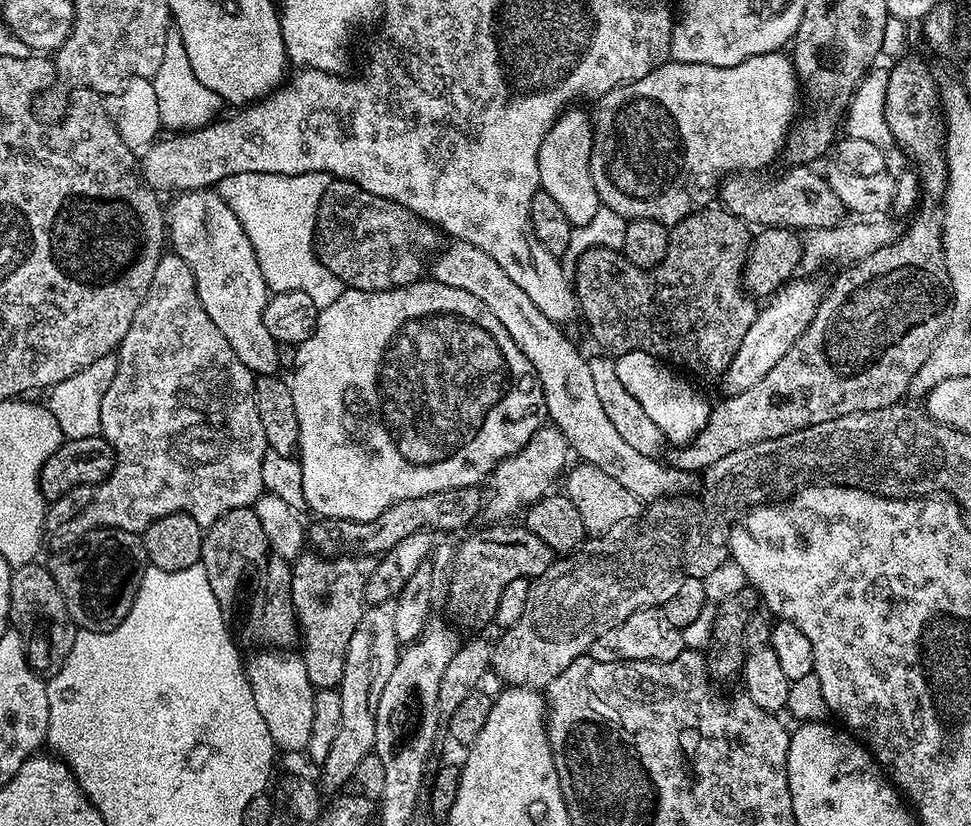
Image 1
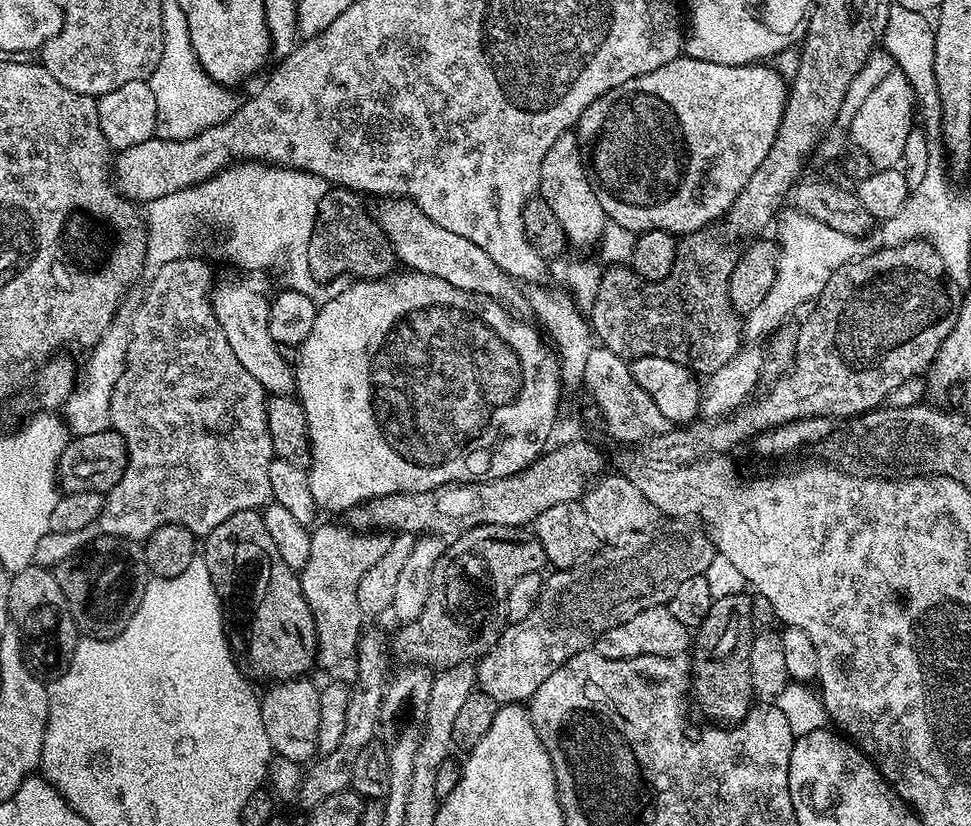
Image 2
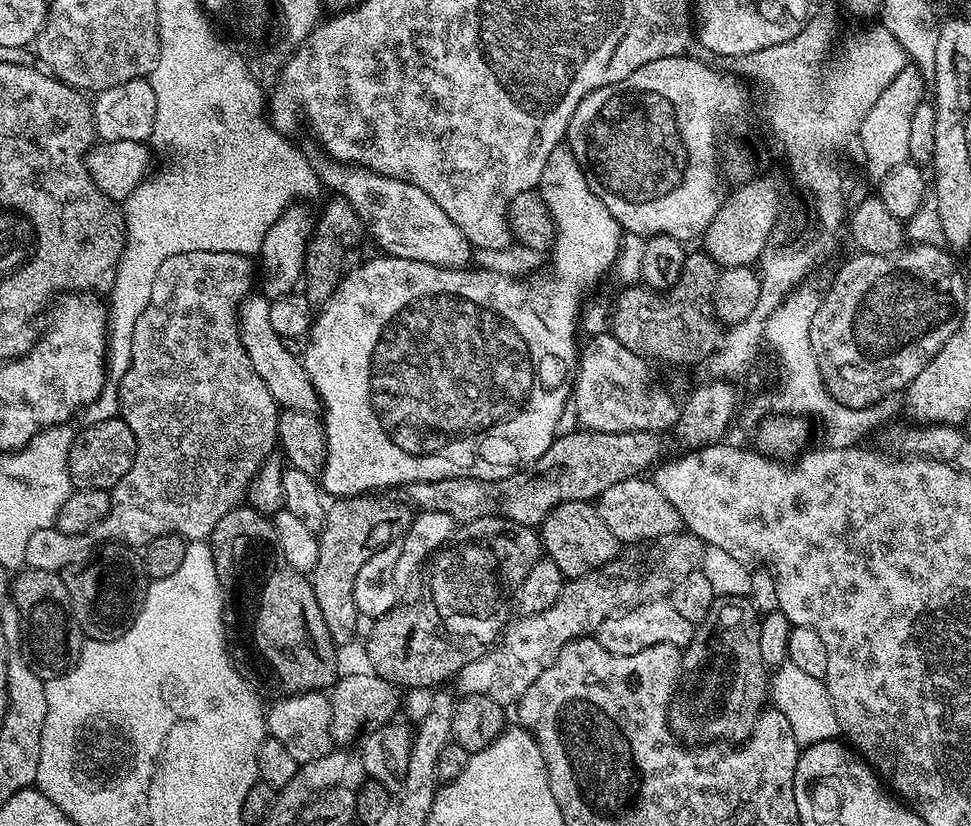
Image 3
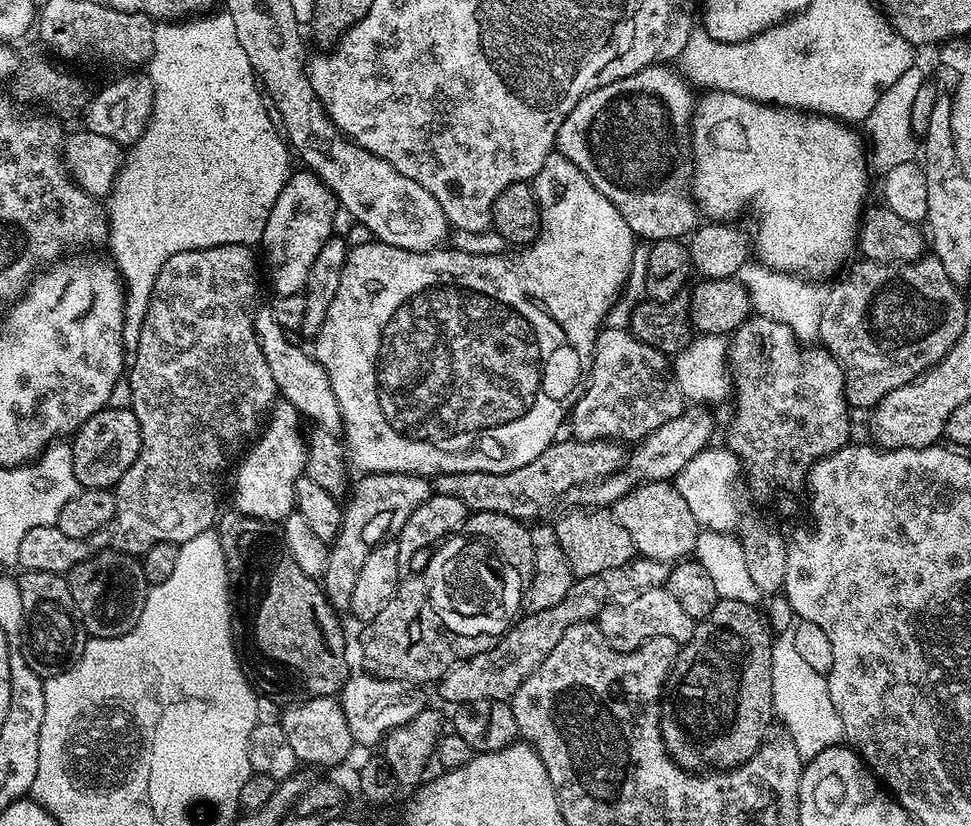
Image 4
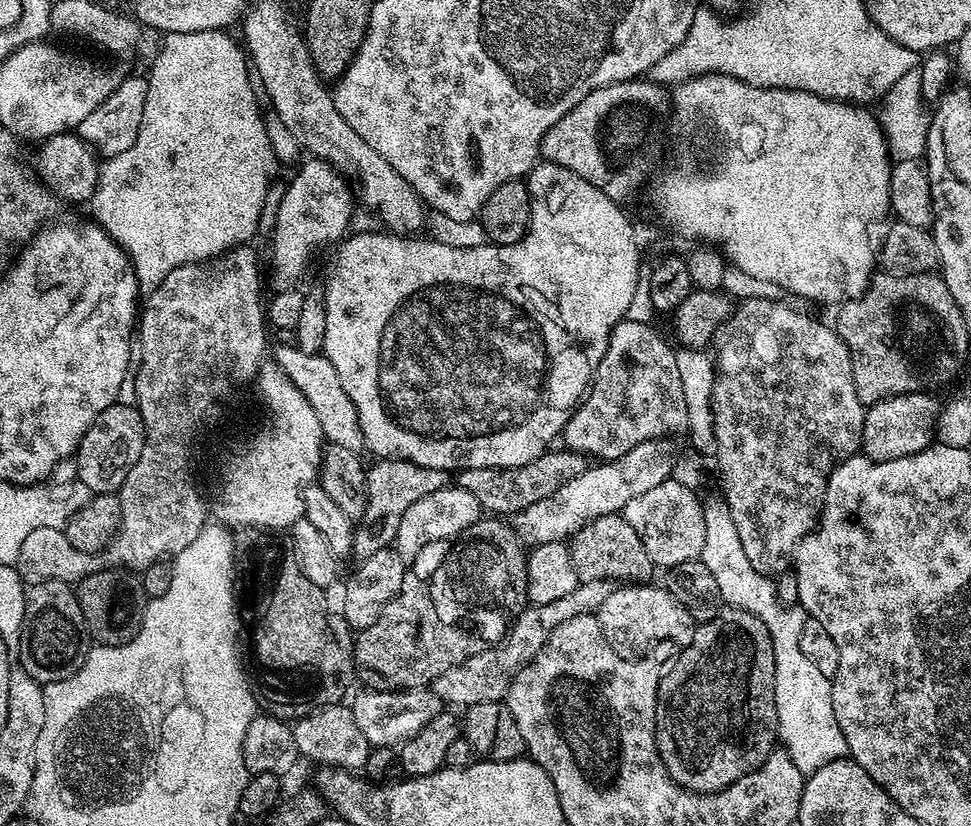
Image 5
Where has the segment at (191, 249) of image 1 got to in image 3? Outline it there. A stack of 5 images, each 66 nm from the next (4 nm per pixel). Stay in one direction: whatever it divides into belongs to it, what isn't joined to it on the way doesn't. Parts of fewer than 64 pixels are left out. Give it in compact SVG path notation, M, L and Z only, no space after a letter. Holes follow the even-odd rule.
M263 294L249 295L248 299L238 308L240 321L240 337L242 346L254 366L258 376L270 390L281 409L293 408L303 412L316 412L318 397L316 388L312 384L310 372L304 369L304 364L291 352L289 345L270 326L270 301ZM288 347L288 348L287 348Z

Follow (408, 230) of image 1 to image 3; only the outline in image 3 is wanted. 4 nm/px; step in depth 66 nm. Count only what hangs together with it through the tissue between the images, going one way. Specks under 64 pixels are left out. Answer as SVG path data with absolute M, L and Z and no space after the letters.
M332 198L332 201L324 208L320 220L315 221L312 238L308 243L308 253L304 256L304 274L302 277L302 292L308 297L313 306L327 305L332 291L340 284L342 269L345 267L344 259L348 251L366 236L366 229L363 221L350 206L350 202L339 198Z

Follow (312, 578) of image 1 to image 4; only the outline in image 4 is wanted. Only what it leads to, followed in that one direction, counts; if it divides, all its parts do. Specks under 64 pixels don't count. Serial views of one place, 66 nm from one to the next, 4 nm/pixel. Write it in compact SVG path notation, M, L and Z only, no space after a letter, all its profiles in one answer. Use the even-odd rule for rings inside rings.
M371 472L359 477L360 481L350 488L352 497L343 505L344 521L340 532L330 545L328 565L322 577L322 587L329 604L336 610L352 607L354 582L358 582L358 570L366 562L366 554L384 543L393 534L399 534L406 526L406 518L422 506L433 495L434 488L425 477L402 474L401 472ZM356 484L356 485L355 485Z

